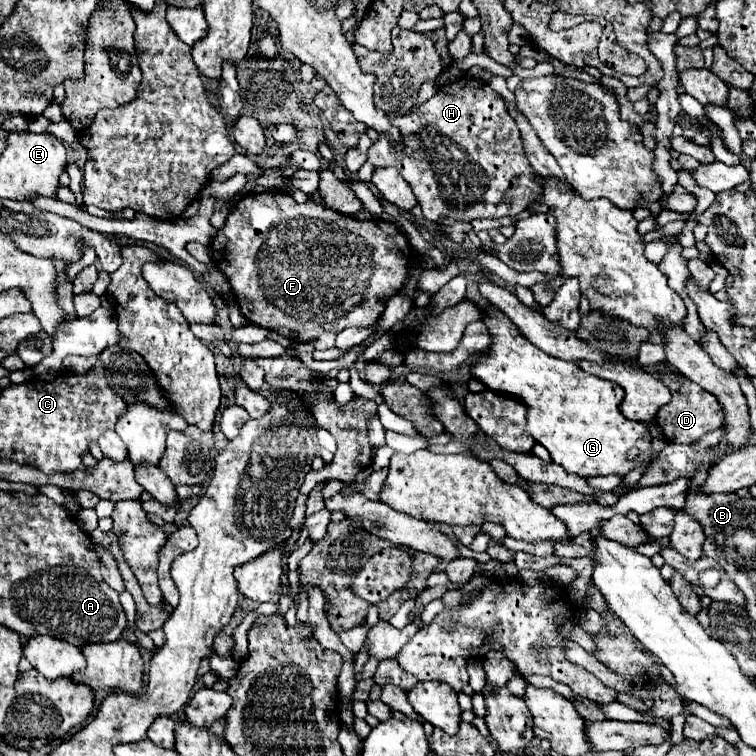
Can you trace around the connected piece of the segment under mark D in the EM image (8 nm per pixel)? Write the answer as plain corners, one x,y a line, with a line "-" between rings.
662,378
662,380
672,392
672,400
658,410
656,422
662,426
664,436
670,442
694,444
706,432
716,430
716,428
720,428
724,424
724,410
720,408
720,402
718,402
718,398
714,394
708,394
702,386
696,386
696,382
688,382
686,378
680,378
676,382
672,382
668,378

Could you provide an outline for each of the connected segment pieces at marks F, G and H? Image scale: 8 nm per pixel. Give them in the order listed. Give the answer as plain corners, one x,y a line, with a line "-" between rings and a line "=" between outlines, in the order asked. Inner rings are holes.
266,190
241,198
228,214
224,228
212,240
214,264
232,286
232,294
244,318
266,330
272,330
292,342
310,342
324,330
340,332
346,326
372,326
384,312
390,296
404,288
412,258
404,252
416,252
410,240
392,222
380,218
358,220
354,216
322,208
314,200
296,204
284,190
=
498,310
490,312
484,322
488,322
488,330
492,330
492,350
484,354
478,364
472,368
472,376
482,380
490,390
502,392
502,394
512,394
518,396
526,406
528,406
528,434
534,436
538,444
542,444
552,460
560,464
566,472
578,474
582,478
588,476
620,476
624,478
628,472
634,468
646,464
650,458
656,454
652,452
652,438
644,422
632,422
624,418
620,412
620,402
624,398
624,390
608,380
600,380
588,372
584,372
576,362
566,362
560,358
554,358
540,348
536,348
522,332
-
636,448
640,454
636,460
628,460
628,450
=
460,78
454,84
446,84
440,92
430,100
430,106
420,106
422,122
418,132
404,136
400,142
390,142
388,136
380,134
380,138
368,150
368,162
374,168
394,166
400,176
410,182
424,218
432,222
440,222
442,218
452,218
460,222
472,222
476,218
504,218
518,216
530,204
542,198
542,184
536,180
536,172
528,162
528,156
522,146
522,136
514,118
508,114
504,98
494,92
488,84
480,84
476,80

